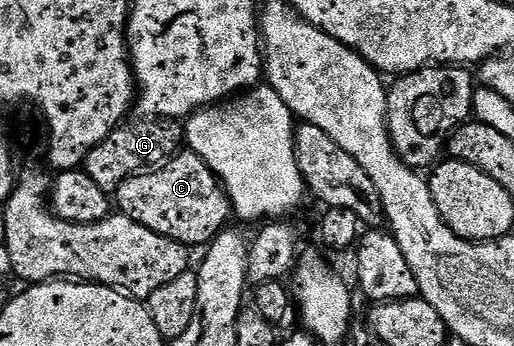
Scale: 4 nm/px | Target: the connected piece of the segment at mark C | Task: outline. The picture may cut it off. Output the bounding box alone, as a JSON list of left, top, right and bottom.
[113,151,233,247]

